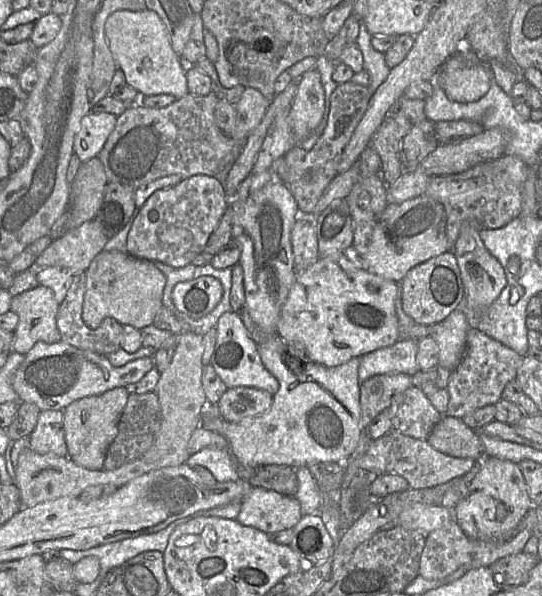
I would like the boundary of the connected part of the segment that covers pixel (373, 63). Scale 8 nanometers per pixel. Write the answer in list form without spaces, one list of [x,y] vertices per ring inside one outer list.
[[[364,22],[360,23],[357,45],[363,54],[364,69],[369,75],[369,85],[372,95],[376,89],[386,80],[390,68],[385,62],[385,53],[379,52],[372,47],[372,35],[367,30]]]

